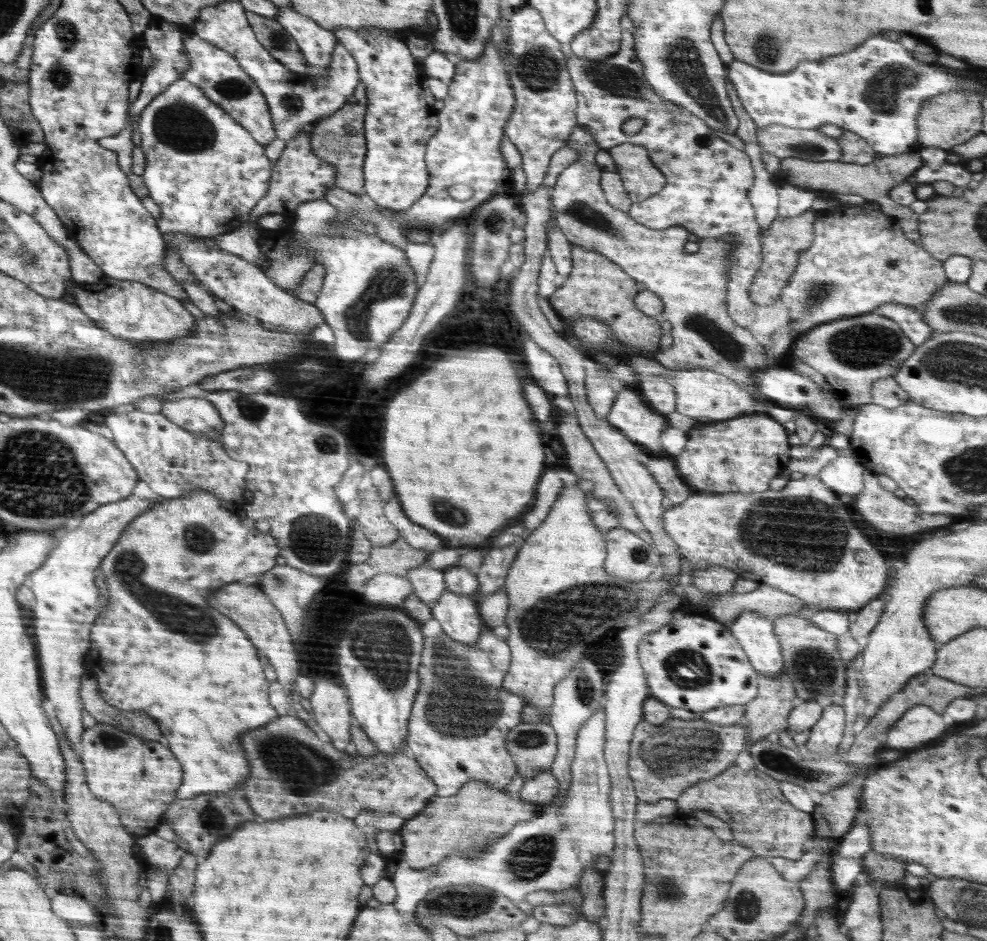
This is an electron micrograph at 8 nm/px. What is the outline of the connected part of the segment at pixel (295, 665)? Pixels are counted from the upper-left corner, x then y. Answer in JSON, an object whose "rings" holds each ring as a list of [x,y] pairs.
{"rings":[[[230,583],[218,592],[210,594],[210,604],[214,604],[214,608],[218,608],[218,612],[222,612],[224,616],[230,616],[230,620],[238,620],[238,624],[242,624],[242,628],[250,632],[250,640],[254,640],[254,644],[258,644],[258,650],[264,652],[264,656],[276,670],[276,680],[290,696],[292,690],[296,690],[295,678],[299,675],[299,657],[296,656],[297,651],[292,644],[289,630],[284,628],[285,622],[280,611],[271,603],[267,594],[262,592],[256,583]]]}

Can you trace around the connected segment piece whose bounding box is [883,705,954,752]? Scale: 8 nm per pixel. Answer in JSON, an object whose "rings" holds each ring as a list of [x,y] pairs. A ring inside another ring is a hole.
{"rings":[[[918,705],[909,708],[886,732],[884,746],[891,749],[900,749],[904,752],[924,744],[933,738],[938,738],[953,724],[953,719],[944,714],[938,714],[933,708]]]}

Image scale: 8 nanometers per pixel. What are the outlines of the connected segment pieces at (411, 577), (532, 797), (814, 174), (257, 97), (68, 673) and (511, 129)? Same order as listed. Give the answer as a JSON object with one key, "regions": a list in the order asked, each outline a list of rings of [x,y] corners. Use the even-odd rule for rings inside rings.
{"regions":[[[[422,564],[420,567],[414,568],[412,572],[408,572],[406,577],[413,586],[413,593],[431,608],[447,588],[443,576],[442,571],[430,570],[428,566]]],[[[542,770],[534,779],[522,786],[520,799],[532,803],[537,809],[550,805],[558,795],[558,784],[550,770]]],[[[784,158],[780,161],[780,168],[773,175],[773,182],[777,184],[792,184],[807,188],[817,194],[832,195],[834,193],[857,194],[867,200],[875,200],[882,206],[882,212],[895,217],[902,225],[901,229],[908,239],[916,244],[922,244],[922,236],[918,232],[917,215],[910,207],[894,202],[887,194],[895,186],[902,184],[907,178],[874,178],[870,174],[870,164],[859,165],[856,163],[844,163],[840,161],[812,162],[799,158]]],[[[186,35],[183,51],[189,60],[189,67],[181,76],[183,80],[197,85],[214,104],[221,105],[234,120],[237,120],[262,144],[267,145],[277,138],[274,124],[264,95],[229,52],[216,48],[196,35]]],[[[134,495],[124,500],[118,500],[117,503],[105,504],[104,507],[97,508],[96,511],[83,516],[79,526],[59,534],[56,546],[49,552],[46,562],[30,573],[30,589],[34,593],[34,602],[30,606],[34,612],[32,628],[34,638],[37,640],[38,656],[41,657],[43,691],[46,693],[46,698],[50,702],[54,702],[56,722],[74,748],[79,749],[80,738],[84,734],[84,726],[82,726],[83,700],[80,700],[80,696],[78,696],[80,678],[84,676],[84,660],[82,658],[89,650],[90,635],[93,623],[97,620],[96,616],[101,616],[100,606],[106,602],[104,594],[100,594],[100,590],[94,584],[94,570],[100,568],[101,560],[109,554],[117,540],[121,538],[124,527],[128,527],[130,522],[136,520],[137,516],[145,514],[154,505],[157,505],[160,499],[162,498],[146,499]]],[[[527,4],[516,8],[510,16],[510,20],[507,21],[510,26],[507,71],[510,86],[515,94],[515,105],[504,132],[521,154],[521,166],[527,176],[526,190],[533,191],[542,186],[551,156],[567,144],[570,134],[577,126],[575,117],[577,111],[576,91],[574,91],[571,76],[566,66],[566,47],[548,32],[541,14]]]]}

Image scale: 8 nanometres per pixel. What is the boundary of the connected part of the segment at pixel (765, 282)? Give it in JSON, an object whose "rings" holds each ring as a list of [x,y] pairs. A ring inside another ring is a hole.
{"rings":[[[809,209],[796,217],[777,216],[765,231],[760,232],[763,259],[756,277],[750,282],[750,289],[748,289],[750,292],[748,296],[756,306],[774,304],[780,299],[782,288],[794,276],[793,272],[798,264],[799,252],[804,251],[812,244],[814,238],[813,222],[817,212],[817,210]]]}

